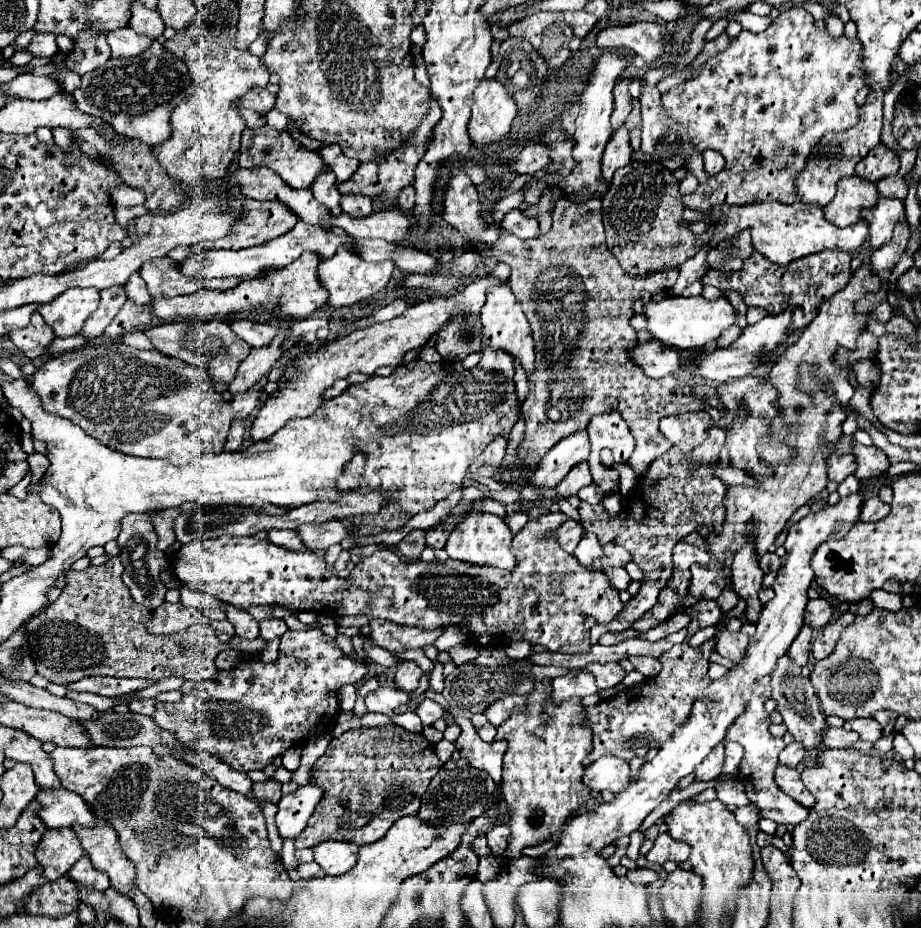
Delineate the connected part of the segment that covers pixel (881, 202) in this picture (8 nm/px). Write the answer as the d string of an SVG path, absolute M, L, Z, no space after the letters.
M879 196L875 206L861 210L861 216L869 222L869 228L871 228L869 244L875 250L875 248L879 248L891 240L893 228L905 216L905 202L899 198Z

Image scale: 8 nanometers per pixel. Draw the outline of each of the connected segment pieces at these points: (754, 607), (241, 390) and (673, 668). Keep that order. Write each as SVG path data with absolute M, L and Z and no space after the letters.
M753 534L745 536L745 542L741 544L741 550L735 554L731 568L733 568L731 572L733 588L747 602L745 616L749 622L755 624L761 614L761 602L757 598L757 592L763 584L763 570L759 566L759 554L755 550Z
M281 328L279 336L275 336L275 340L269 346L251 350L251 354L237 368L235 380L229 384L231 394L245 394L253 386L253 382L269 374L275 360L279 360L281 356L281 342L289 336L289 332L289 328Z
M699 600L697 604L681 612L691 616L691 622L687 626L687 638L685 642L675 644L671 650L659 656L661 672L631 688L619 690L609 700L601 700L599 704L585 708L587 724L589 724L589 730L593 732L593 750L585 758L585 766L601 758L603 754L611 754L627 762L631 762L635 756L645 756L647 750L659 748L659 744L665 744L665 740L675 732L675 728L687 722L693 702L697 700L697 694L705 686L709 686L711 678L707 676L707 666L709 666L709 654L715 648L713 642L705 642L693 648L689 646L689 638L697 630L717 624L721 620L721 606L715 600Z

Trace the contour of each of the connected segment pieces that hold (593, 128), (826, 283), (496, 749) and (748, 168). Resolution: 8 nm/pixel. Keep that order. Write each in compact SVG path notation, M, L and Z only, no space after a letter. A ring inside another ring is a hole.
M605 52L591 78L589 78L589 86L585 88L585 92L581 93L579 97L580 112L577 116L577 130L573 134L573 158L575 158L575 166L571 170L569 176L547 176L545 182L547 184L555 184L563 194L575 194L575 196L605 196L609 190L609 182L603 178L601 174L601 156L605 150L605 144L611 136L611 122L609 116L613 112L613 86L615 82L623 76L625 68L629 64L629 58L615 54L615 52Z
M825 250L819 254L811 254L797 262L791 262L789 266L775 266L767 258L761 258L759 252L755 252L743 262L743 268L737 272L719 276L719 272L709 270L703 276L703 284L717 286L721 292L737 290L747 306L765 308L769 314L777 314L791 308L793 330L801 330L817 316L817 310L825 300L829 300L833 294L837 294L849 284L851 280L849 264L851 256L843 250Z
M455 717L454 720L461 727L461 738L457 740L457 752L453 754L453 758L467 756L471 760L471 766L483 768L499 784L501 782L503 754L507 750L507 742L505 740L485 742L477 734L477 730L475 730L470 719Z
M793 6L781 12L761 34L741 30L729 48L709 58L691 80L673 86L661 96L669 114L689 128L689 138L697 148L697 152L685 160L689 172L699 180L699 188L693 194L683 196L687 208L709 214L713 206L721 204L745 206L771 200L795 204L795 178L803 170L805 158L815 142L825 132L847 130L857 124L859 106L855 94L865 86L861 42L857 38L851 40L845 34L833 38L825 28L817 28L811 16L805 18L805 14L803 8ZM705 148L717 150L725 158L725 168L715 176L709 176L703 170L701 150Z

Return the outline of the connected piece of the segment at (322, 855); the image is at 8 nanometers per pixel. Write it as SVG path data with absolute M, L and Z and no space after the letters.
M323 842L313 848L315 862L325 870L329 876L339 876L349 872L357 864L359 846L353 842Z

